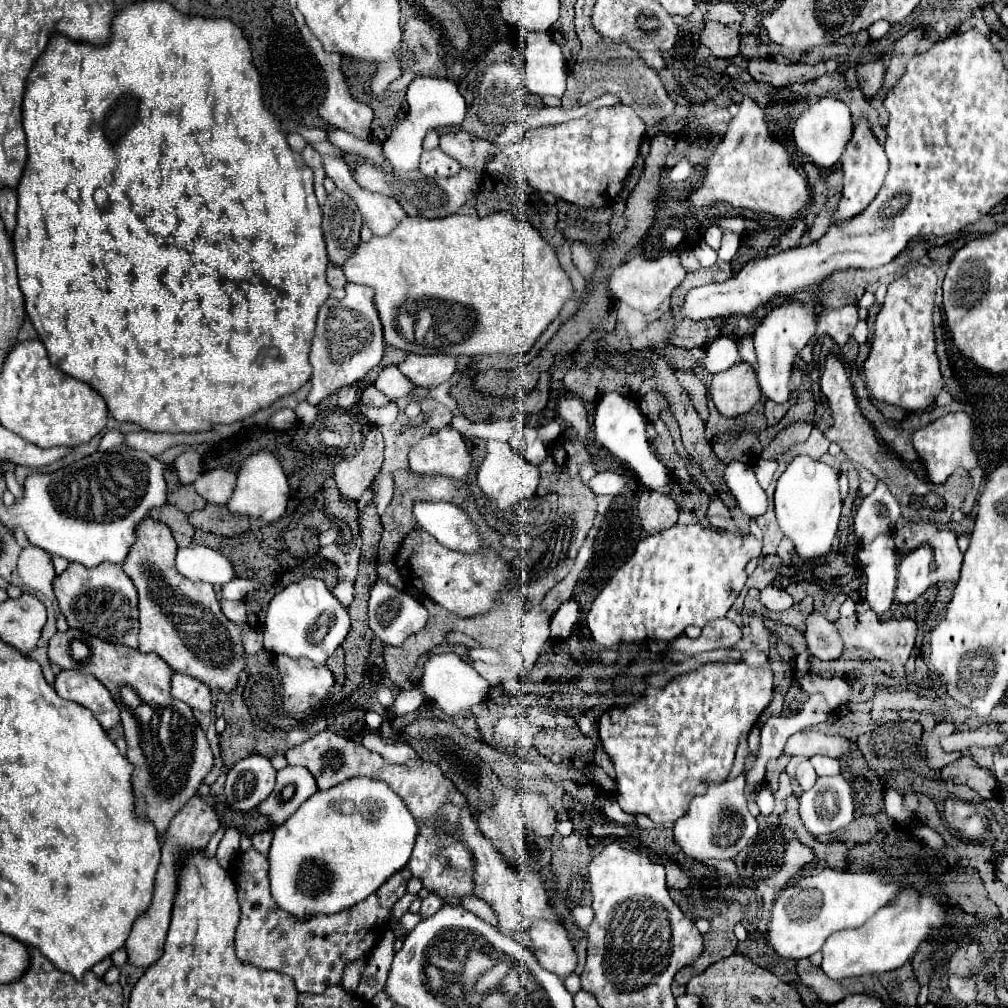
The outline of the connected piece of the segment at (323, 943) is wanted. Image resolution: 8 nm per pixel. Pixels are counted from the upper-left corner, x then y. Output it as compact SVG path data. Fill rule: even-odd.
M253 848L243 852L229 868L229 874L233 874L237 886L241 906L241 920L235 932L237 958L257 968L283 972L293 978L295 988L299 992L311 994L321 994L331 984L339 984L343 966L351 960L363 958L369 952L369 948L377 944L377 940L385 932L385 920L389 918L393 904L399 898L403 898L407 880L411 878L409 870L405 868L391 876L377 892L373 892L373 896L361 900L361 904L355 904L353 908L347 908L331 916L295 920L293 916L275 906L269 894L267 870L267 856L259 854Z

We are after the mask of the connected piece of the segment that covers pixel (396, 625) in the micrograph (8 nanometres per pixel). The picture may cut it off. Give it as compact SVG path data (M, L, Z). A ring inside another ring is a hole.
M377 580L369 598L369 628L387 646L401 646L411 634L417 634L427 624L427 608L405 592Z

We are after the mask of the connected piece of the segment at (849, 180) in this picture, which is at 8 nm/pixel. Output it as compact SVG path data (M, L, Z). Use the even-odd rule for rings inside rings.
M861 116L855 122L855 126L853 126L851 140L845 144L845 150L841 154L841 170L845 174L845 180L843 180L843 198L839 202L837 214L833 216L833 222L849 220L849 218L857 216L861 210L865 210L869 206L869 202L881 190L881 184L885 182L885 176L889 172L889 160L885 156L883 144L873 134L867 116Z

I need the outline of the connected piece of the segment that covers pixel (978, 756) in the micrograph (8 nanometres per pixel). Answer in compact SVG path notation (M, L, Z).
M973 748L969 750L969 756L981 766L981 768L987 768L987 762L991 762L995 750L981 750L981 748Z

